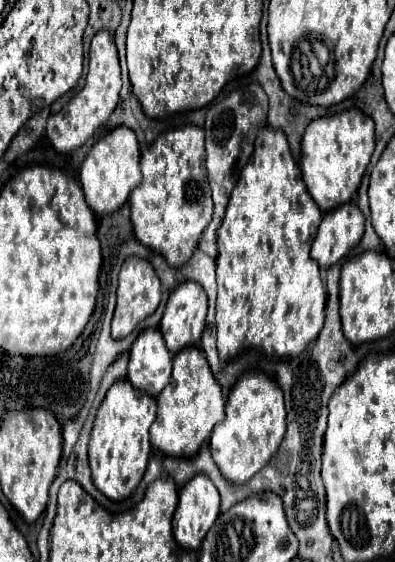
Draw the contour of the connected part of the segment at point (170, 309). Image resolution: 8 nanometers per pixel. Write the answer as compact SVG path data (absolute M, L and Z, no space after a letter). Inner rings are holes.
M184 281L170 293L160 321L160 333L172 355L200 341L206 327L206 311L208 297L198 283Z

